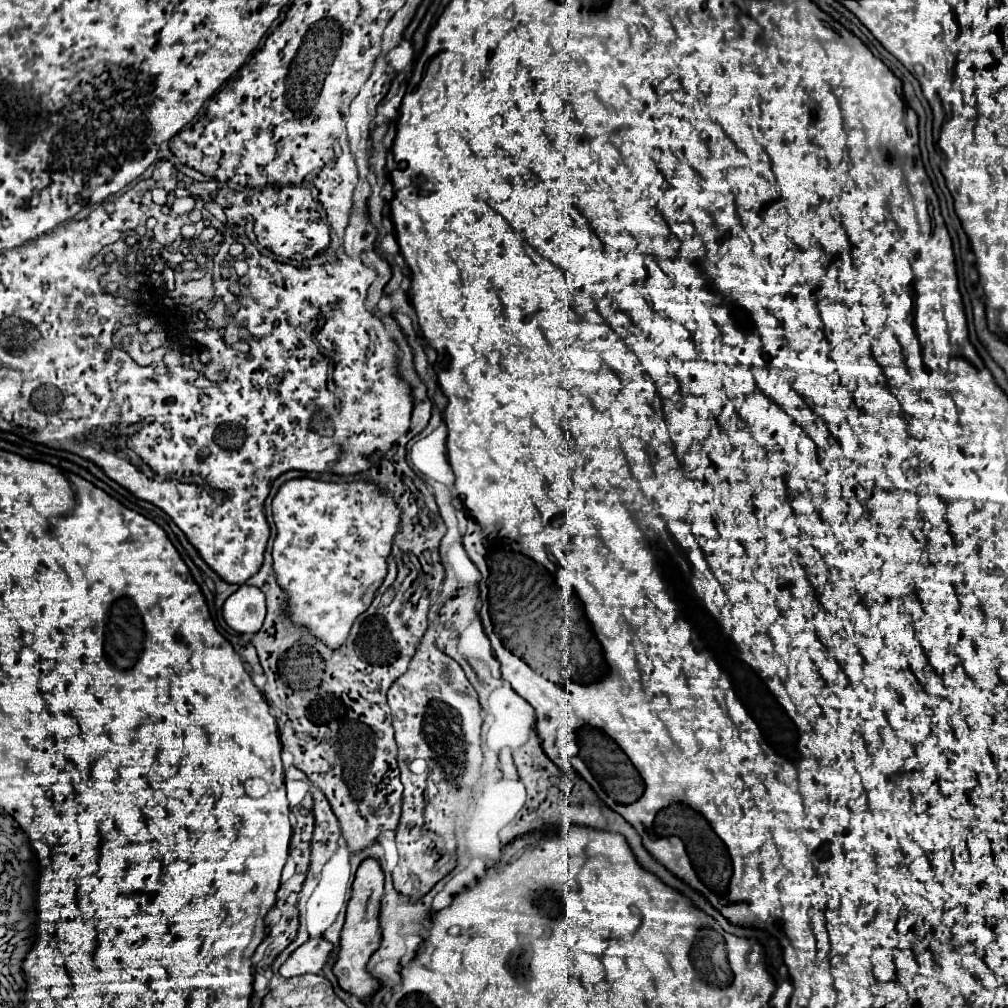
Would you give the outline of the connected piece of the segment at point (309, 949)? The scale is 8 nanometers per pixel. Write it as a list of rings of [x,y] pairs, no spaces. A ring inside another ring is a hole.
[[[308,939],[280,967],[280,975],[286,979],[300,977],[306,973],[320,975],[320,971],[324,969],[324,965],[330,959],[330,953],[332,953],[332,943],[328,943],[326,939]]]

